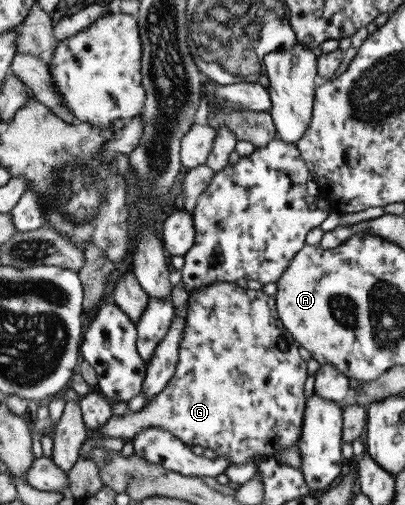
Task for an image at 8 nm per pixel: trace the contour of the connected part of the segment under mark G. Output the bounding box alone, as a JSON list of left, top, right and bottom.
[93,282,307,464]

